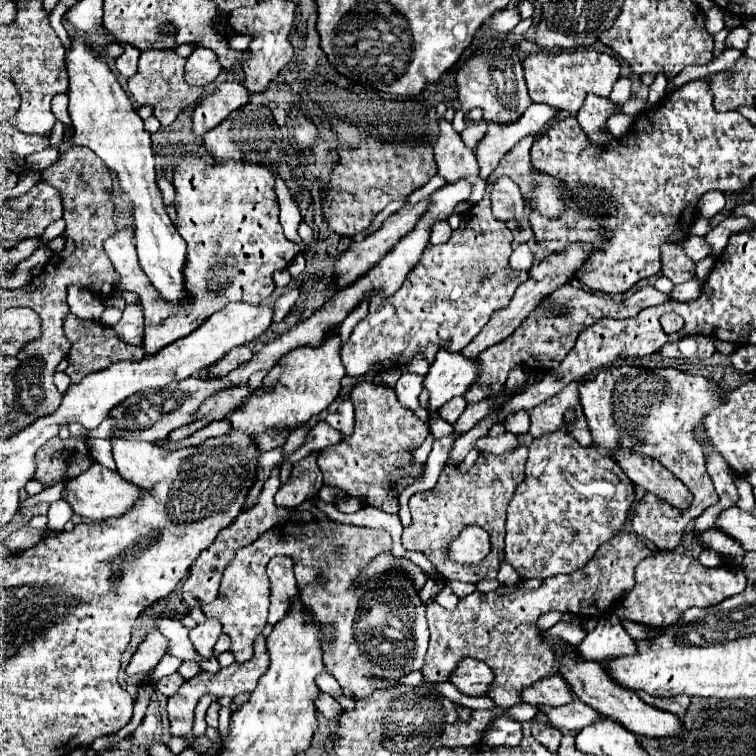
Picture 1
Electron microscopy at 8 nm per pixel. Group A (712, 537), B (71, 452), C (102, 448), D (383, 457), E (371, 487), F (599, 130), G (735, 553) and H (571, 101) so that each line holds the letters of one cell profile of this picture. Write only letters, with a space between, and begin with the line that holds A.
A G
B
C
D E
F
H

